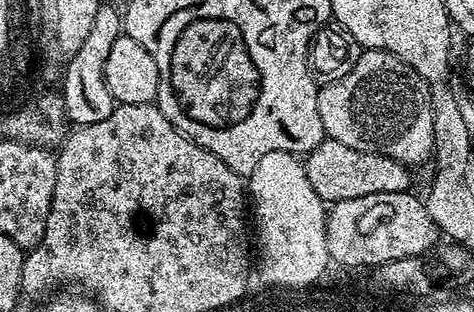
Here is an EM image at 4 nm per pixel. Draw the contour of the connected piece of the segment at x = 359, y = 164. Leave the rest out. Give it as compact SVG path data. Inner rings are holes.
M325 138L320 145L303 159L307 181L311 181L311 189L319 193L326 205L339 201L351 201L355 197L367 197L367 193L399 193L410 190L410 168L391 157L383 157L379 153L367 153L359 149L351 149L351 145L342 145L339 141Z

